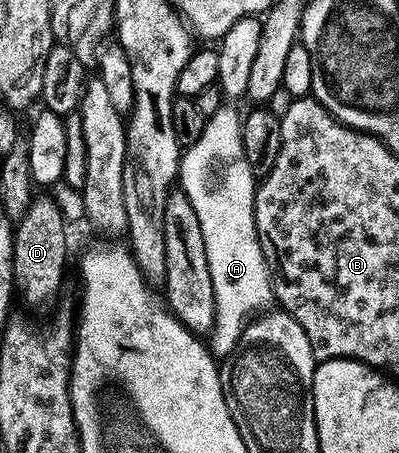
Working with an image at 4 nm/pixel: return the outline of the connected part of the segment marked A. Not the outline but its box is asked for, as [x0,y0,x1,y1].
[179,107,275,358]

